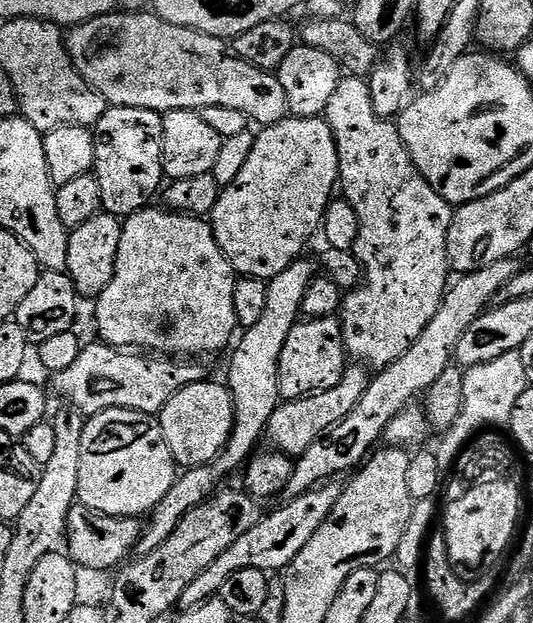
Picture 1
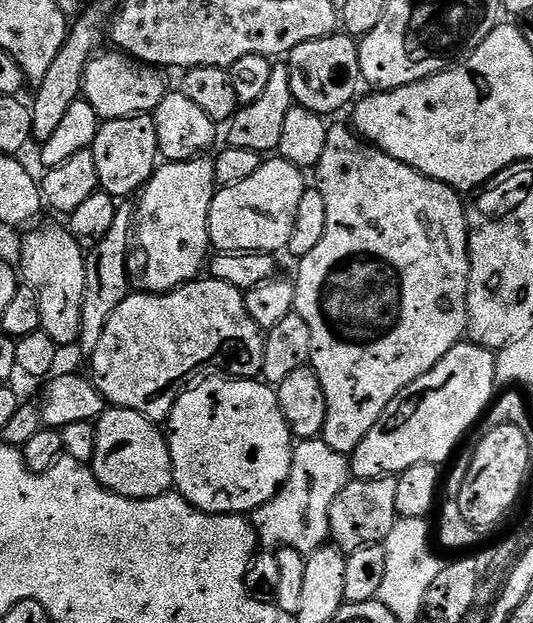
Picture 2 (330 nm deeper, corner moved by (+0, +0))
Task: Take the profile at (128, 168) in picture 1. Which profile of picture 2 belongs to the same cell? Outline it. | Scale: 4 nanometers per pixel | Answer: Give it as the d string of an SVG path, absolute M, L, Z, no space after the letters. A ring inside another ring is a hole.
M148 114L119 117L117 120L105 119L90 151L94 154L94 162L98 162L98 178L103 191L109 192L114 198L128 196L131 192L139 193L156 173L161 159L156 121Z

